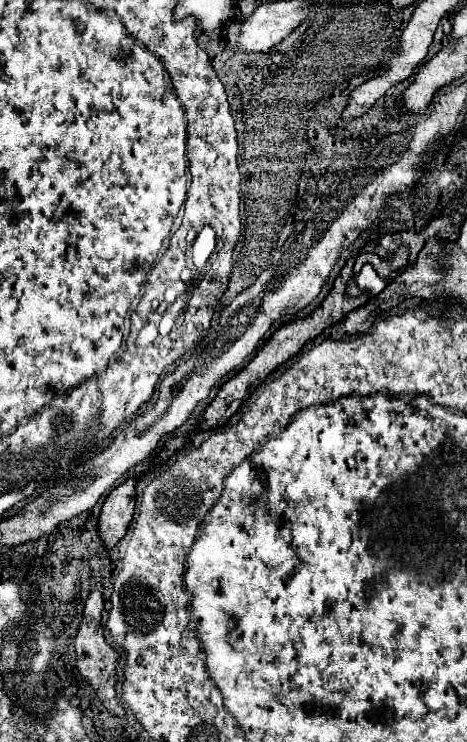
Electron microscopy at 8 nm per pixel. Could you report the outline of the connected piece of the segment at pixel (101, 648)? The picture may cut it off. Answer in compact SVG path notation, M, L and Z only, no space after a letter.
M93 588L87 602L85 602L85 612L83 612L83 622L79 628L79 634L75 638L75 652L77 652L77 668L83 678L93 686L101 702L105 704L107 710L111 710L115 716L125 716L125 710L121 702L117 700L115 692L115 682L117 682L117 664L119 664L119 652L105 642L105 634L101 628L101 612L103 612L103 596L99 588Z

